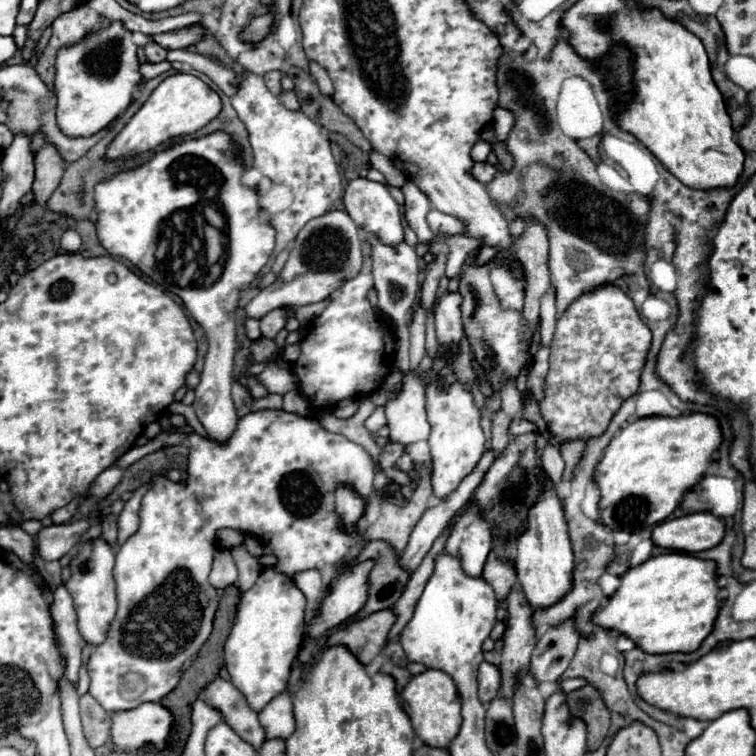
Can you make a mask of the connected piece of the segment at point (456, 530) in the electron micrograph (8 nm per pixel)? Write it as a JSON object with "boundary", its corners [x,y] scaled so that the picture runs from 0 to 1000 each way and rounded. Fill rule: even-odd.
{"boundary":[[[618,664],[597,688],[597,704],[589,728],[604,735],[620,762],[636,762],[649,728],[649,698],[634,680],[628,664]]]}

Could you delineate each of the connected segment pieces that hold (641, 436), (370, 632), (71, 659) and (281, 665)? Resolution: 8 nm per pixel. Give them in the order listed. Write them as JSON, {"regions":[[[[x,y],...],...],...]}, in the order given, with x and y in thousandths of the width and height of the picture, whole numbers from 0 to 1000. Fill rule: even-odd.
{"regions":[[[[909,548],[898,553],[858,550],[827,561],[800,593],[787,622],[787,643],[795,651],[792,659],[795,693],[808,701],[843,704],[845,698],[877,690],[896,672],[903,653],[911,651],[933,630],[938,614],[943,611],[943,598],[951,593],[951,587],[954,587],[951,558],[935,548]]],[[[501,807],[480,820],[462,825],[454,833],[440,836],[425,857],[456,854],[483,881],[509,857],[512,839],[520,823],[522,823],[522,812],[517,807]]],[[[81,775],[81,778],[75,778],[70,783],[67,815],[70,815],[70,823],[75,825],[73,839],[75,839],[75,847],[78,847],[78,860],[89,873],[86,897],[99,905],[104,884],[107,884],[107,852],[110,852],[110,844],[107,844],[107,839],[102,833],[99,804],[97,804],[94,788],[86,780],[86,775]]],[[[351,751],[340,770],[319,786],[311,825],[298,849],[298,881],[306,892],[306,902],[321,915],[337,942],[345,942],[348,934],[380,907],[385,878],[403,841],[401,810],[401,783],[385,765],[364,757],[361,751]]]]}

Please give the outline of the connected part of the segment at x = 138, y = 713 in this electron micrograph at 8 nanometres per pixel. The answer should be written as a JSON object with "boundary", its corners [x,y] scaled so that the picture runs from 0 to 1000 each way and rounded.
{"boundary":[[[192,929],[176,939],[152,942],[147,958],[147,979],[163,992],[187,992],[192,984],[218,989],[229,947],[208,929]]]}

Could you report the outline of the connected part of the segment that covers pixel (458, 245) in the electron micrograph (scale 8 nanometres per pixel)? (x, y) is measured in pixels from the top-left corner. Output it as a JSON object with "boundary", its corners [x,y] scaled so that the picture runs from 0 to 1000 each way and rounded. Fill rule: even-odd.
{"boundary":[[[607,310],[607,312],[589,315],[589,320],[591,320],[594,328],[597,328],[597,336],[594,336],[594,344],[591,344],[589,365],[597,370],[597,368],[602,368],[602,365],[607,362],[615,339],[618,339],[620,333],[626,333],[628,325],[634,325],[634,317],[626,317],[626,315],[618,315],[618,312]]]}

